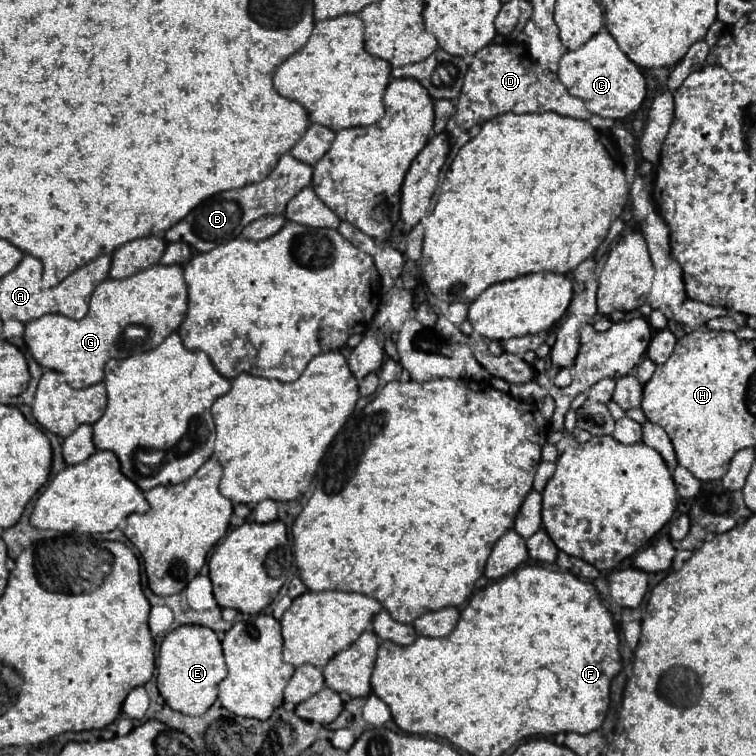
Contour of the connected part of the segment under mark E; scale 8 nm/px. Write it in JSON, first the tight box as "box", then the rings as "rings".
{"box":[158,626,226,714],"rings":[[[178,626],[162,638],[158,650],[158,692],[166,698],[172,710],[186,714],[202,714],[218,696],[218,684],[226,676],[226,662],[222,656],[222,646],[214,630],[208,626]]]}

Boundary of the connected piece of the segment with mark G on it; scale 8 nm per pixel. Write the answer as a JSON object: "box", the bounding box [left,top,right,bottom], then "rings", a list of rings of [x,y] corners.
{"box":[22,264,186,388],"rings":[[[152,264],[122,280],[102,280],[90,296],[88,314],[80,320],[44,314],[28,322],[22,340],[40,366],[62,372],[72,388],[84,388],[102,380],[108,358],[128,358],[158,346],[178,328],[184,312],[186,282],[182,268]]]}

